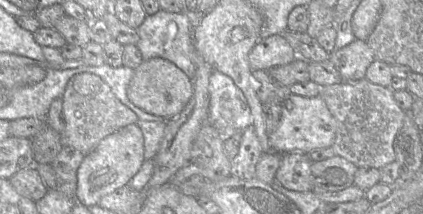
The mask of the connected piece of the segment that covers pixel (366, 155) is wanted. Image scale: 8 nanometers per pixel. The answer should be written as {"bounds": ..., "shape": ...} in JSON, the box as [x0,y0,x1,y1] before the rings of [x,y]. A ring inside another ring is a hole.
{"bounds":[319,79,406,169],"shape":[[[367,79],[323,86],[319,96],[325,101],[335,120],[335,155],[358,168],[380,169],[395,161],[394,140],[403,126],[406,112],[395,102],[394,91]]]}

